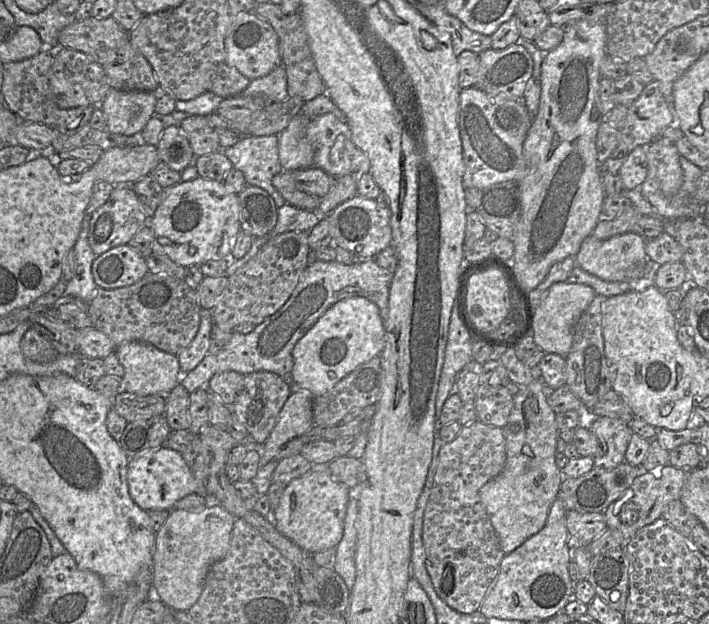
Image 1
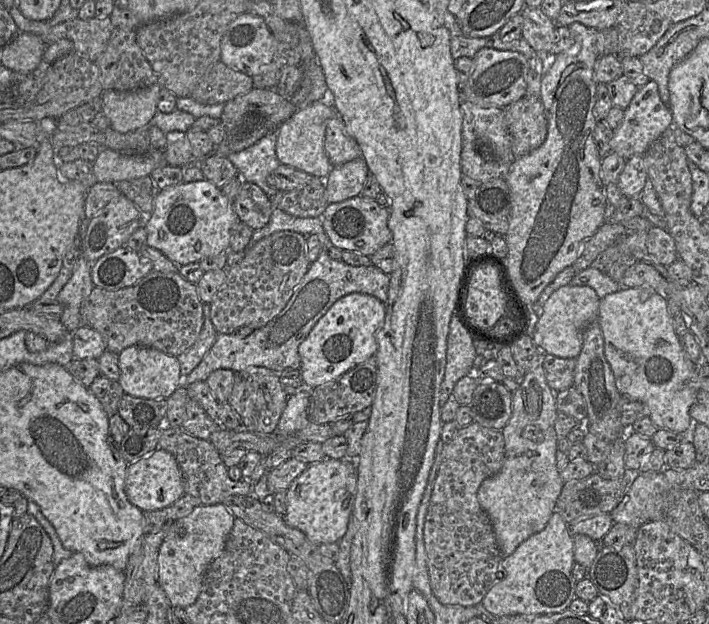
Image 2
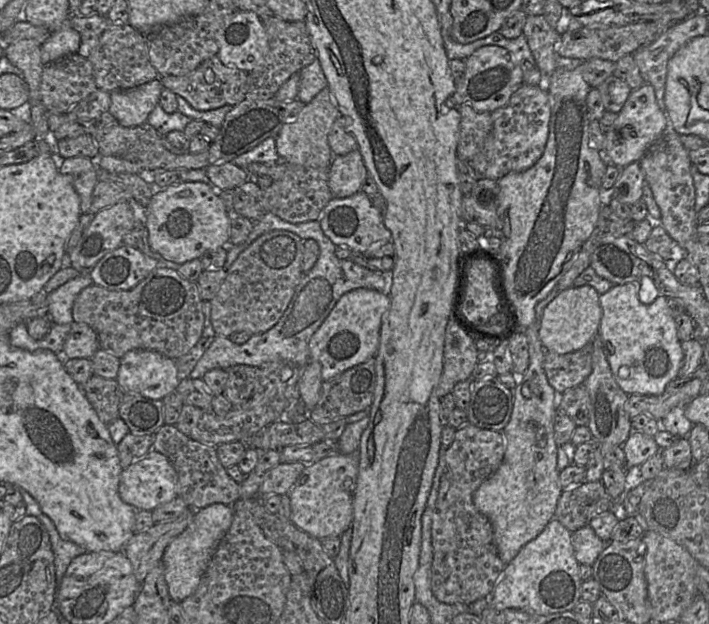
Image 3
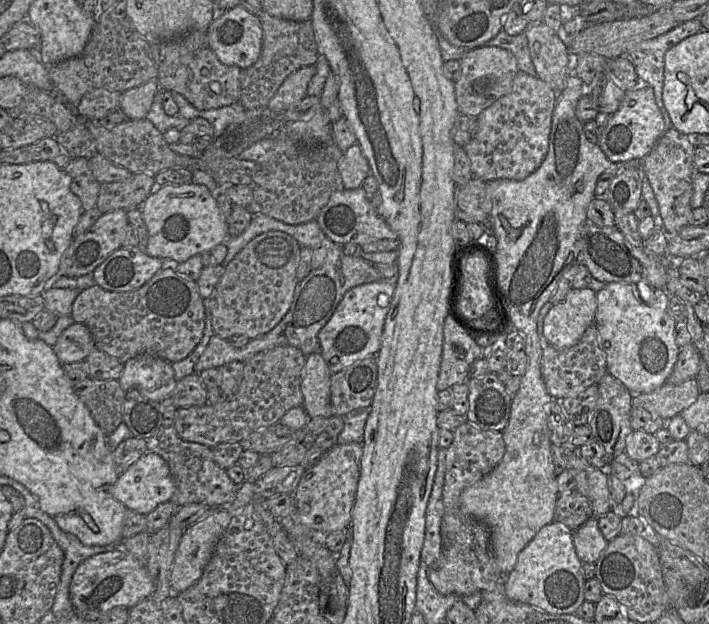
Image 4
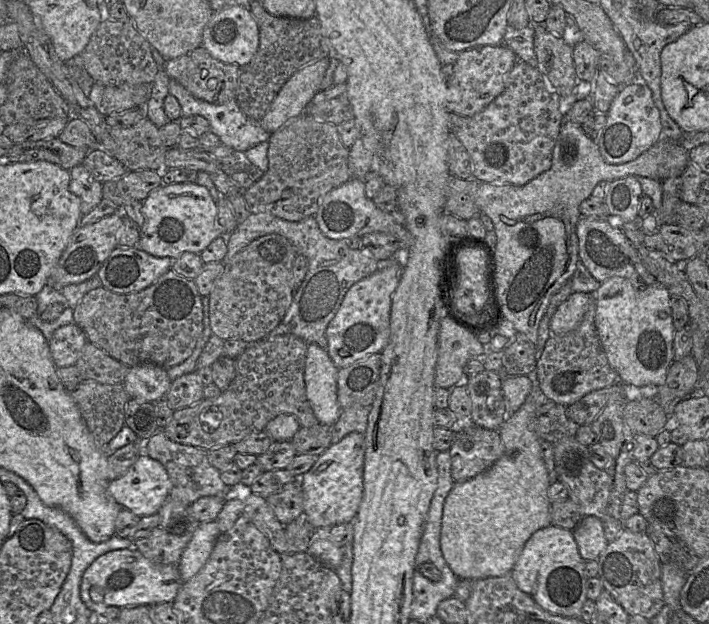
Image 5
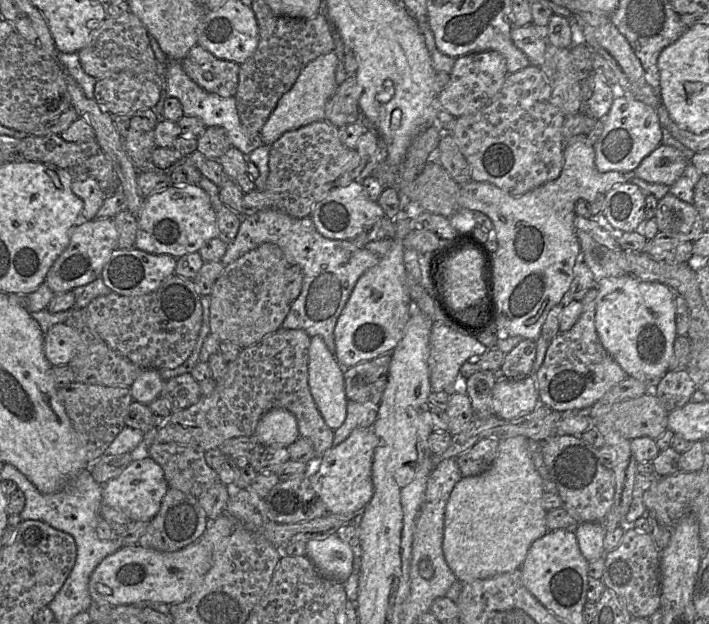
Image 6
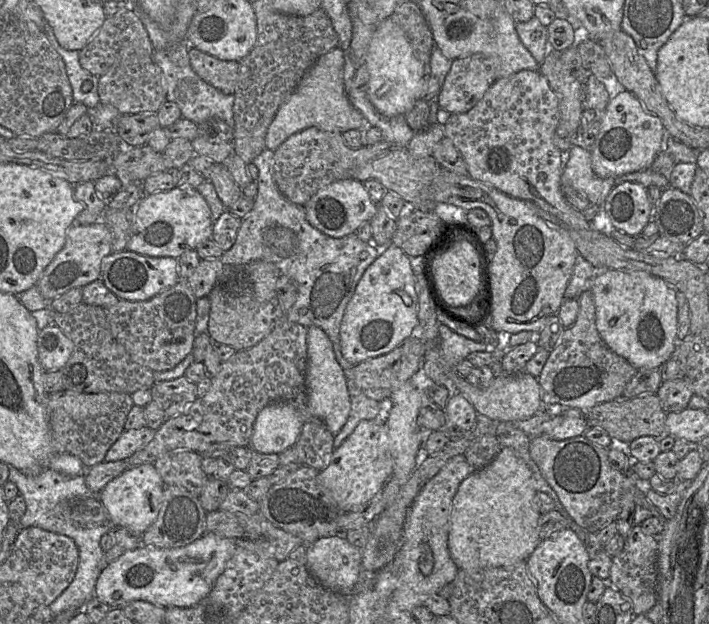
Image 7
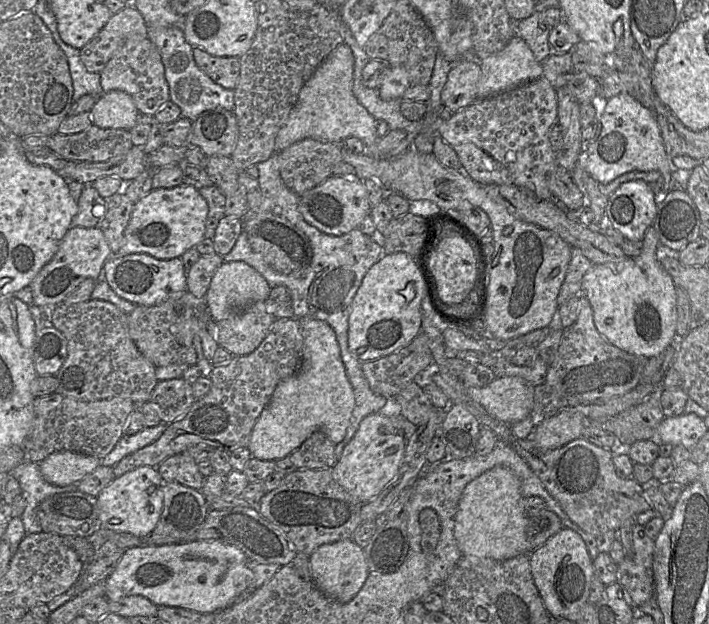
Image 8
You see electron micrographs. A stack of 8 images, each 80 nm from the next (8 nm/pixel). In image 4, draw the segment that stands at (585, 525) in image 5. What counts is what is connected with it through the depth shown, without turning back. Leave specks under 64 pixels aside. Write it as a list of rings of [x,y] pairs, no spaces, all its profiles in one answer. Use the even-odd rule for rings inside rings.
[[[591,517],[573,531],[573,543],[581,562],[596,563],[601,553],[608,546],[608,541],[599,529],[598,518]]]

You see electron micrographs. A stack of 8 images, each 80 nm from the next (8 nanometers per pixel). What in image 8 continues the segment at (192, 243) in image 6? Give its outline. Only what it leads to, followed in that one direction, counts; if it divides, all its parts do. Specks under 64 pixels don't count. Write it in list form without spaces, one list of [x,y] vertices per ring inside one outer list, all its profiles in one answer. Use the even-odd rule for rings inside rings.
[[[181,184],[174,188],[153,189],[144,198],[135,203],[130,221],[125,230],[123,245],[115,253],[116,256],[112,257],[146,253],[161,260],[180,258],[188,249],[196,247],[198,243],[205,239],[207,217],[208,204],[195,187]]]

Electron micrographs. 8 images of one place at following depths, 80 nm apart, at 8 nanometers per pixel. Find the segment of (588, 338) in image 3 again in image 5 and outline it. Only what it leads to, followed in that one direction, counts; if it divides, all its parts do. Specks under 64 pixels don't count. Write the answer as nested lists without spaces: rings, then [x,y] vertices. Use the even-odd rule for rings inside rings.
[[[584,292],[572,293],[550,318],[551,334],[564,335],[574,330],[581,322],[588,308],[591,294]]]

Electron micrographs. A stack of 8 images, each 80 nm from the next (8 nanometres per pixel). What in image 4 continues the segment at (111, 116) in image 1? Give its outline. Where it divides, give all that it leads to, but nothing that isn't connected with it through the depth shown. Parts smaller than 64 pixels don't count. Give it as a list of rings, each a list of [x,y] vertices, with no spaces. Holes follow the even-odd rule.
[[[157,79],[124,91],[121,94],[120,110],[127,116],[128,120],[144,119],[159,90]]]

